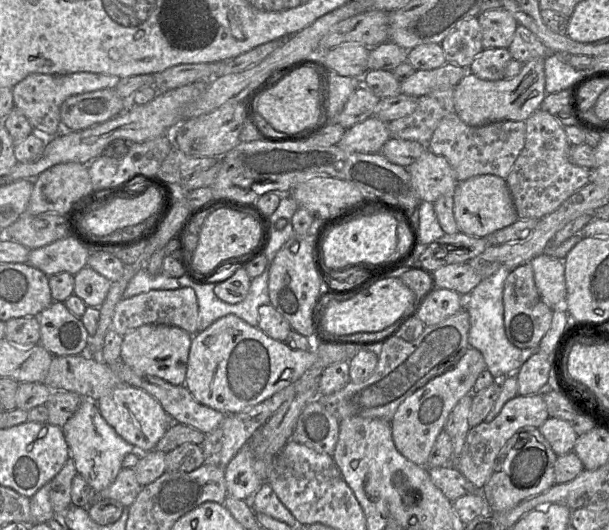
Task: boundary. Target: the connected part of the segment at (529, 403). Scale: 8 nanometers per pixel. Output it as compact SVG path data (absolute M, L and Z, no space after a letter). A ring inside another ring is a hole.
M542 393L517 395L508 400L498 415L491 421L471 427L467 433L461 454L456 458L456 468L477 488L483 488L489 480L496 458L507 441L522 427L540 428L549 418L547 405Z

